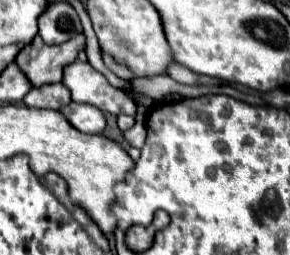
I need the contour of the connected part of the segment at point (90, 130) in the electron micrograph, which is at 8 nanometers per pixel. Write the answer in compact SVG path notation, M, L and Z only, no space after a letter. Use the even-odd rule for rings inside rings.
M71 102L69 106L63 106L59 112L67 118L67 122L73 128L77 128L83 134L101 134L105 128L105 116L101 114L101 110L95 110L95 106Z

